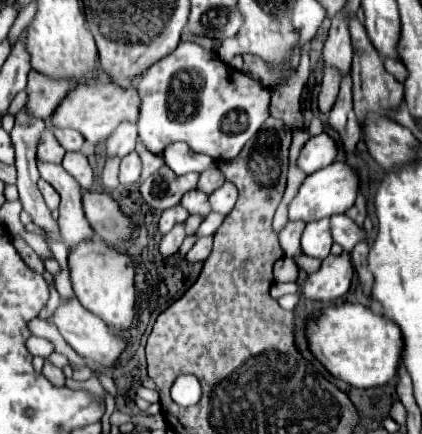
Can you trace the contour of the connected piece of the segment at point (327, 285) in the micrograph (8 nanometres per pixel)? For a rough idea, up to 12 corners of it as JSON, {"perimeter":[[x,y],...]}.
{"perimeter":[[349,252],[329,254],[307,276],[307,300],[335,300],[349,290],[355,270]]}

